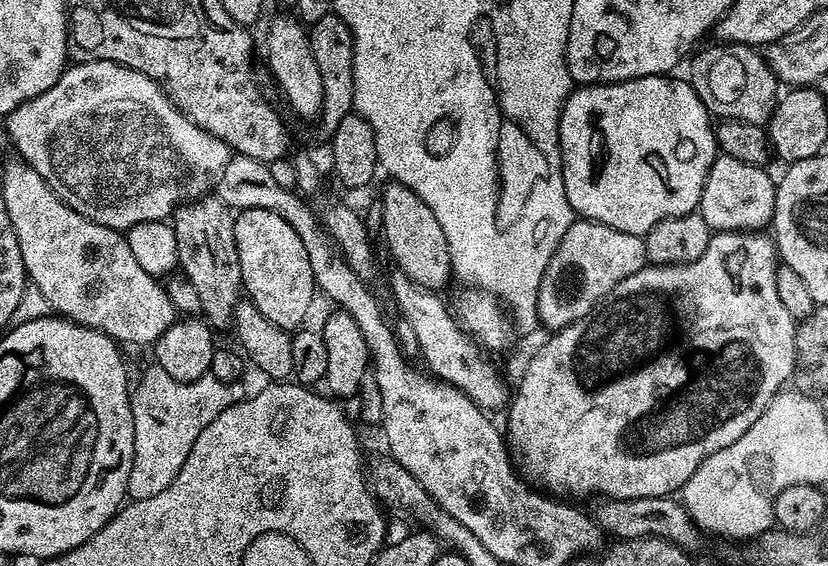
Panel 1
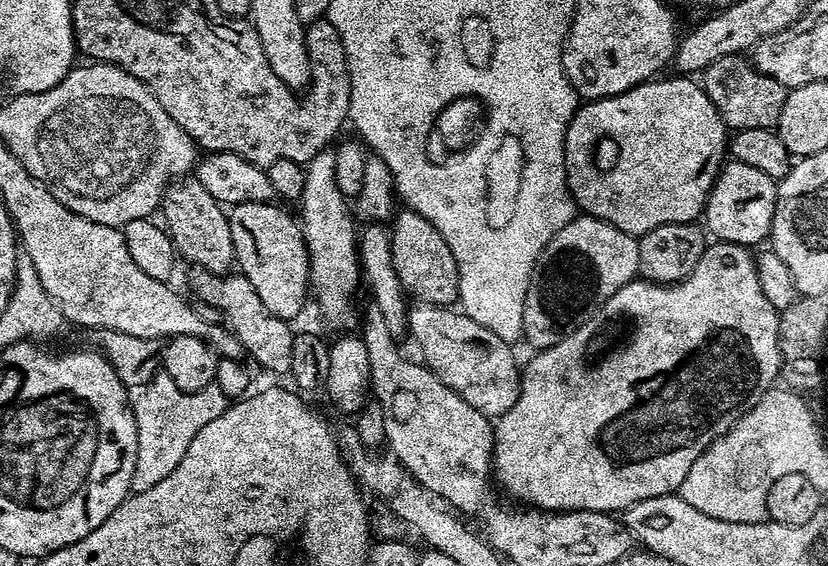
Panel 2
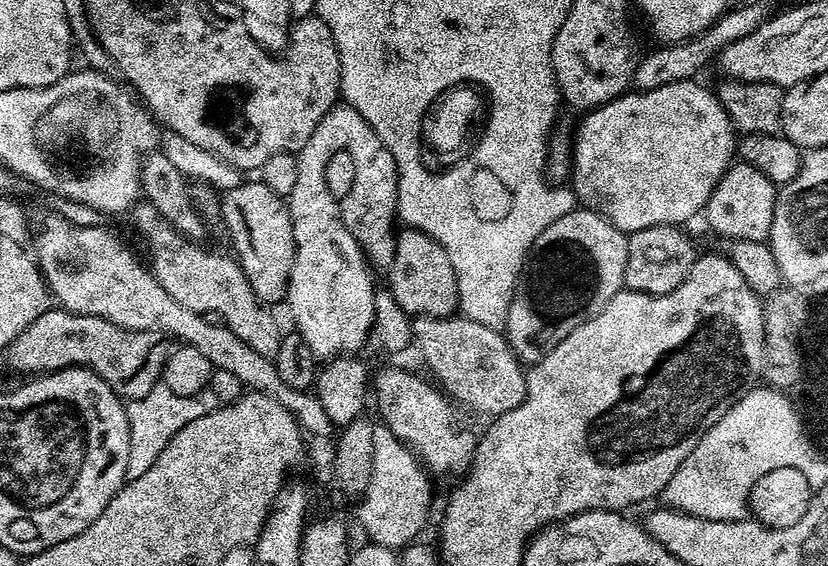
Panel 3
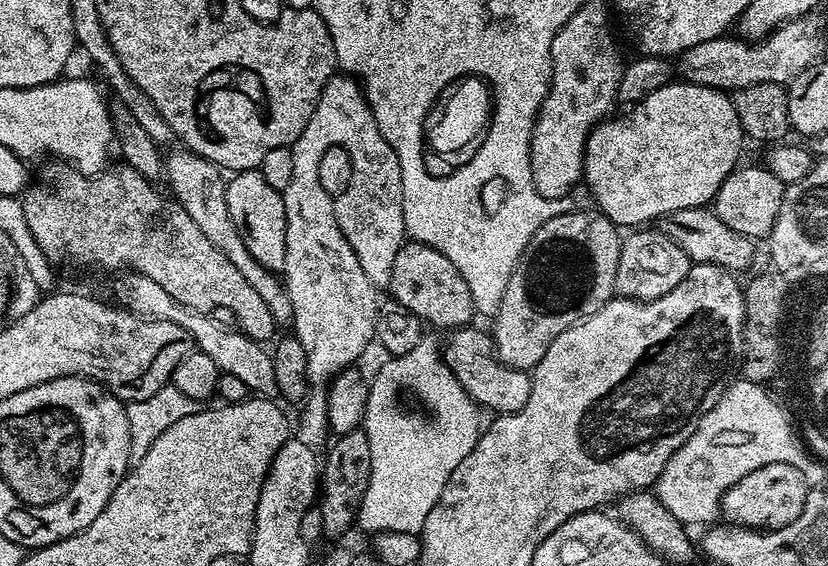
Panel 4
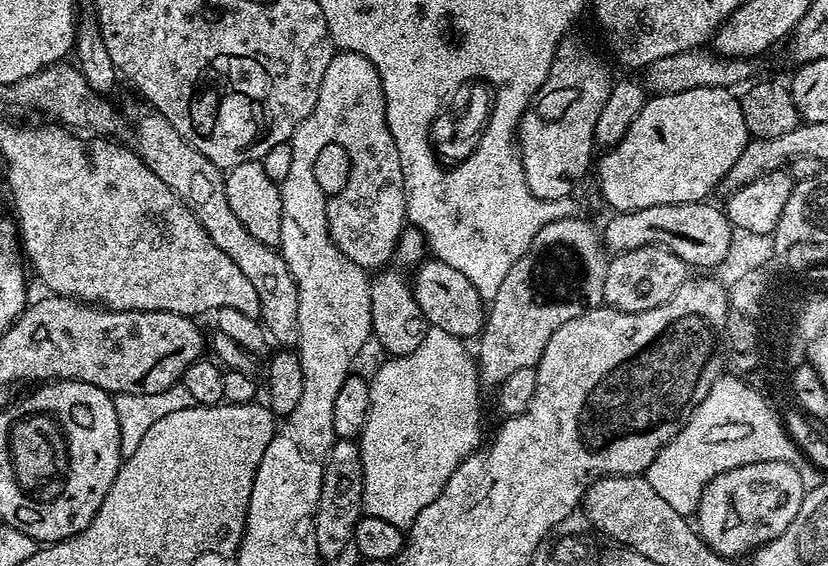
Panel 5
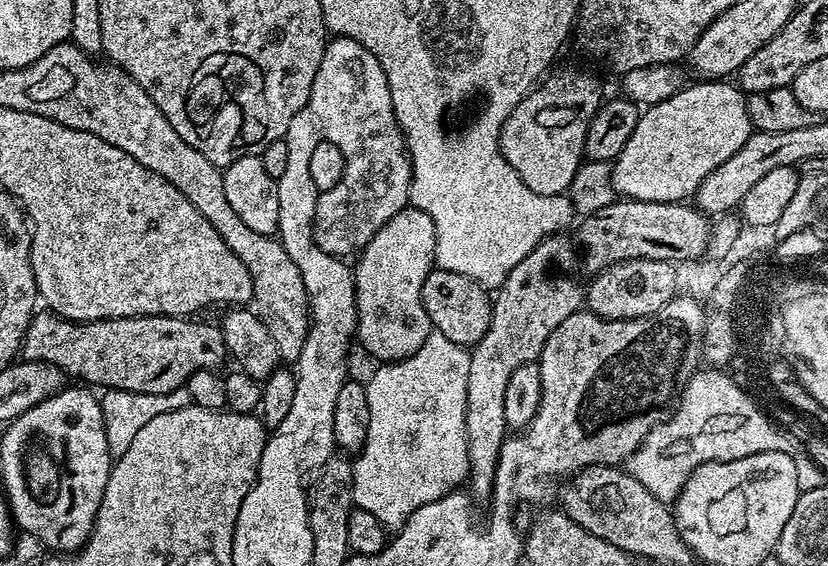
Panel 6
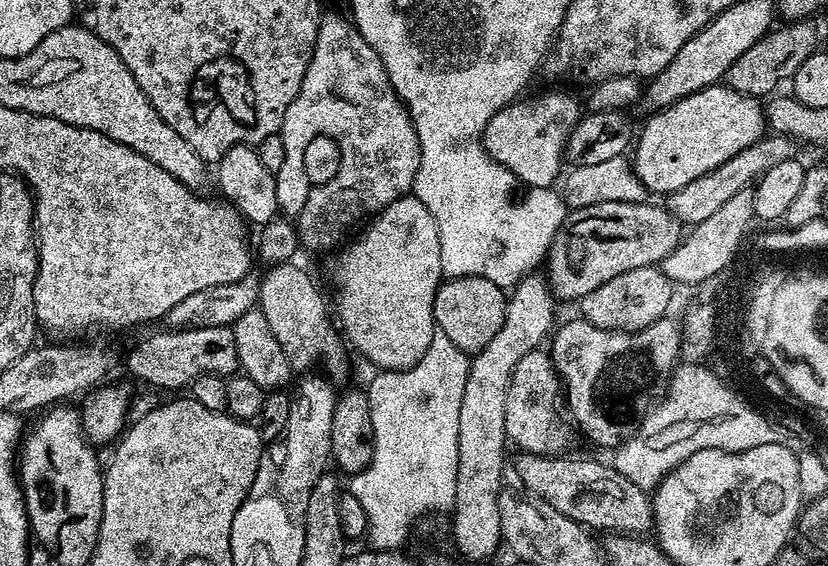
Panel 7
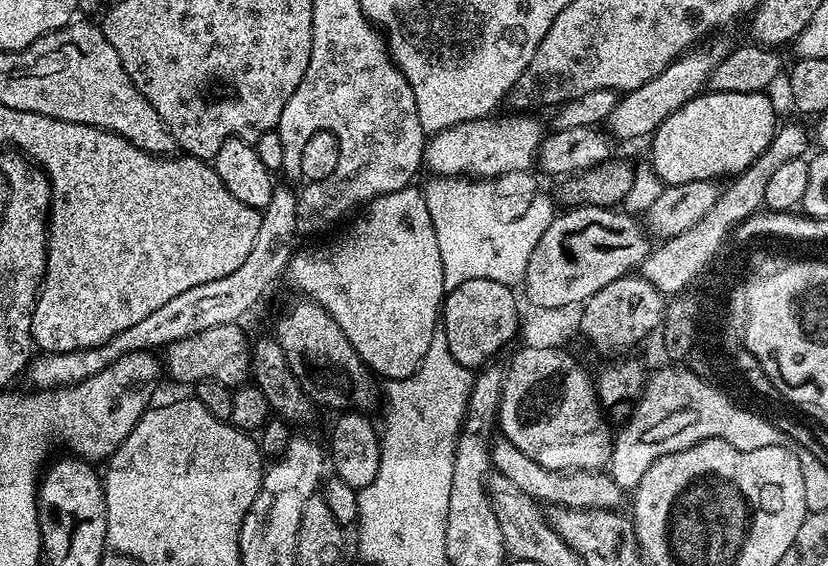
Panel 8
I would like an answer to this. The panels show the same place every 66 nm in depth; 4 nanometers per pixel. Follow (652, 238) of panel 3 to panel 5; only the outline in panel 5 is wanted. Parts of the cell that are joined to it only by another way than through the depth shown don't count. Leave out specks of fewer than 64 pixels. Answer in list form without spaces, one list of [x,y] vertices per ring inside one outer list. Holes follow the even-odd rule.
[[[648,244],[629,252],[617,252],[609,259],[606,280],[602,282],[603,303],[623,312],[641,312],[662,306],[678,286],[689,279],[690,267],[668,248]]]

